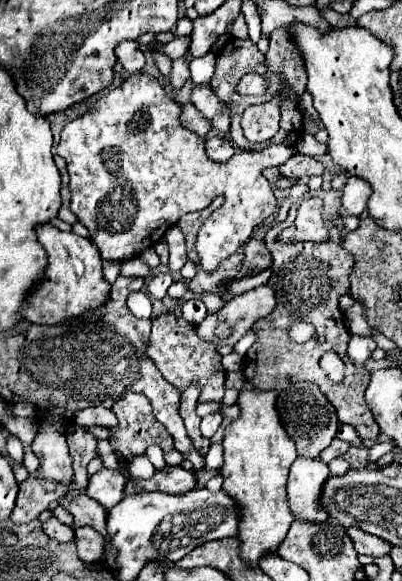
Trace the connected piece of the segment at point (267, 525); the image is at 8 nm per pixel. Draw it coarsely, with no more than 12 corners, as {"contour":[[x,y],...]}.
{"contour":[[243,389],[223,431],[223,489],[241,505],[243,561],[293,521],[297,449],[277,391]]}

